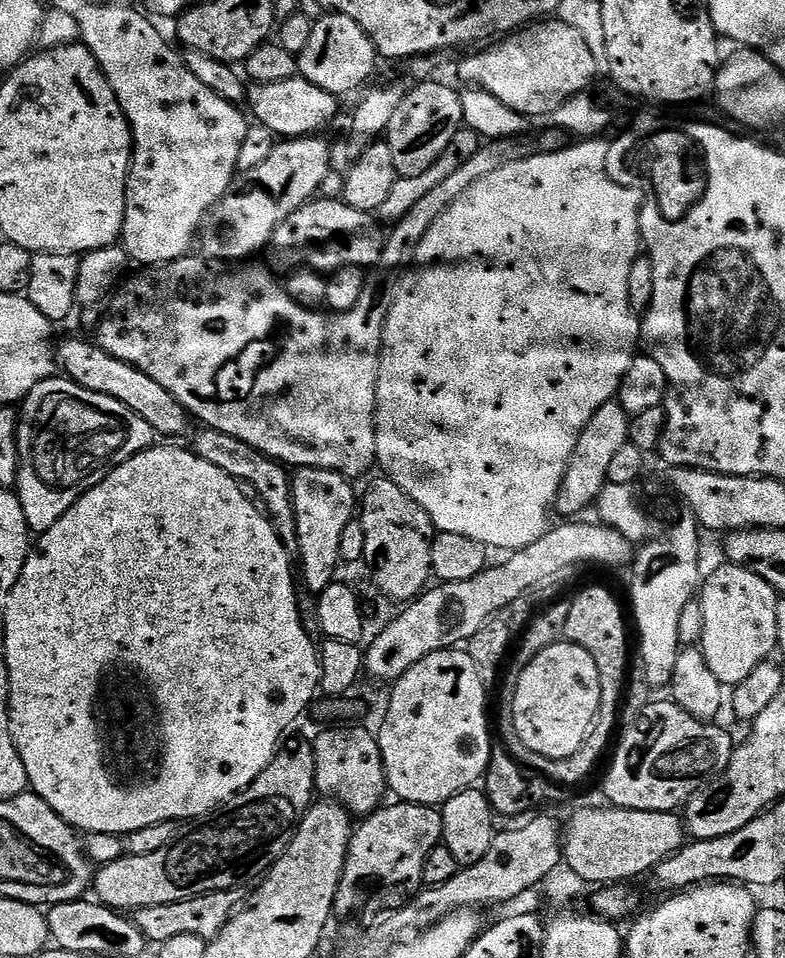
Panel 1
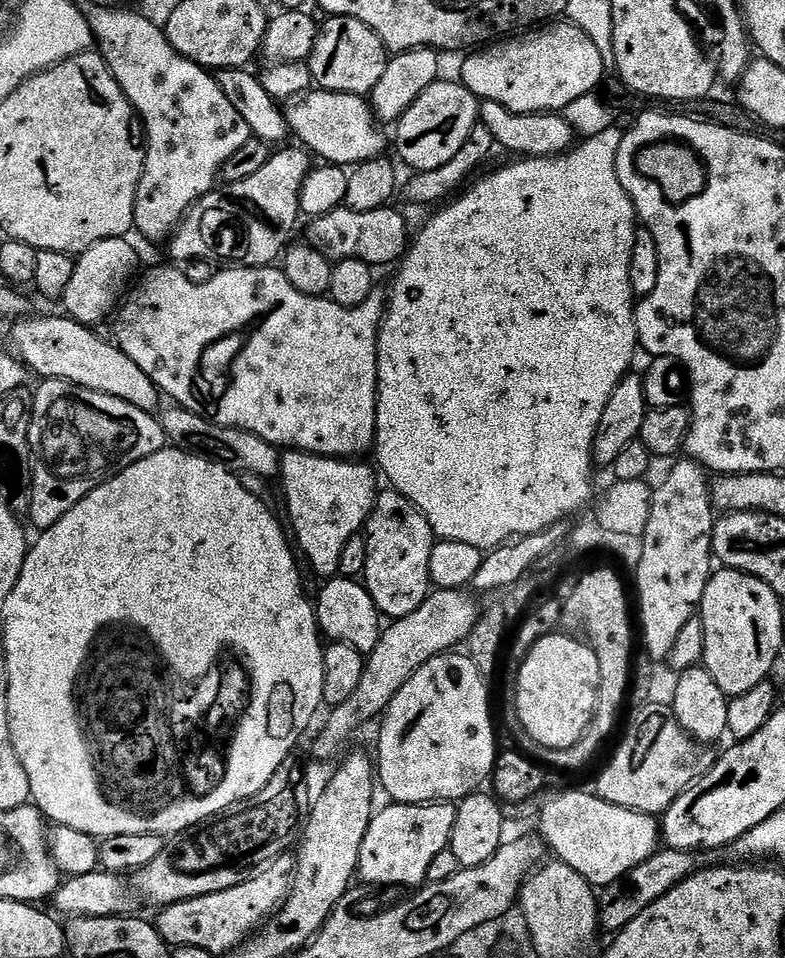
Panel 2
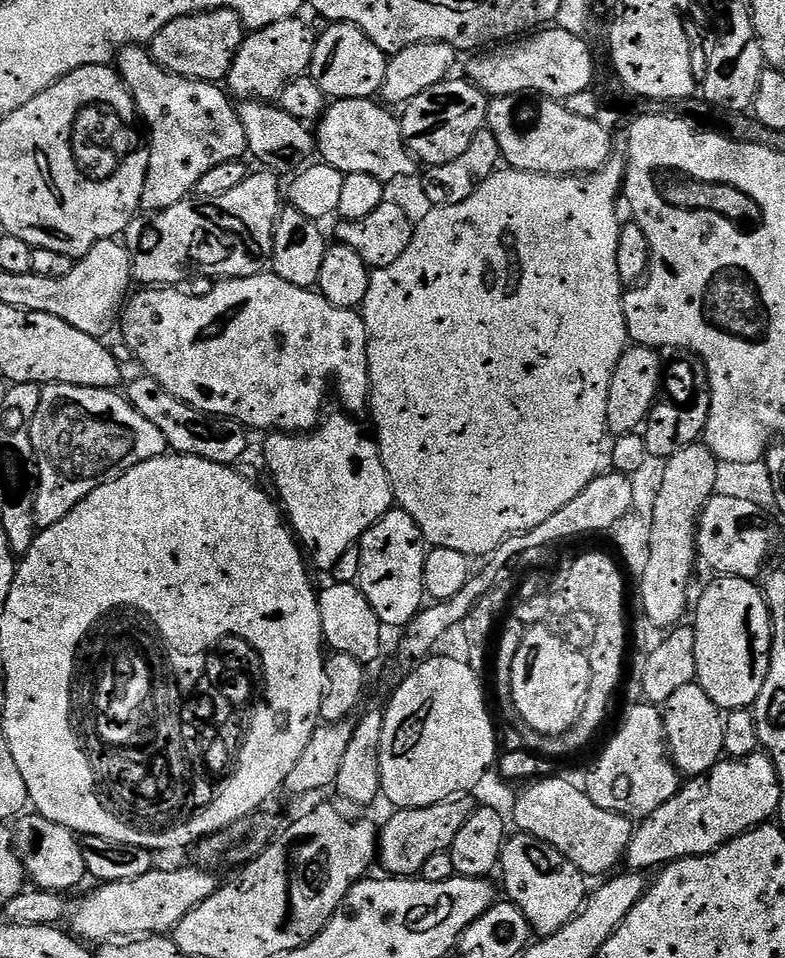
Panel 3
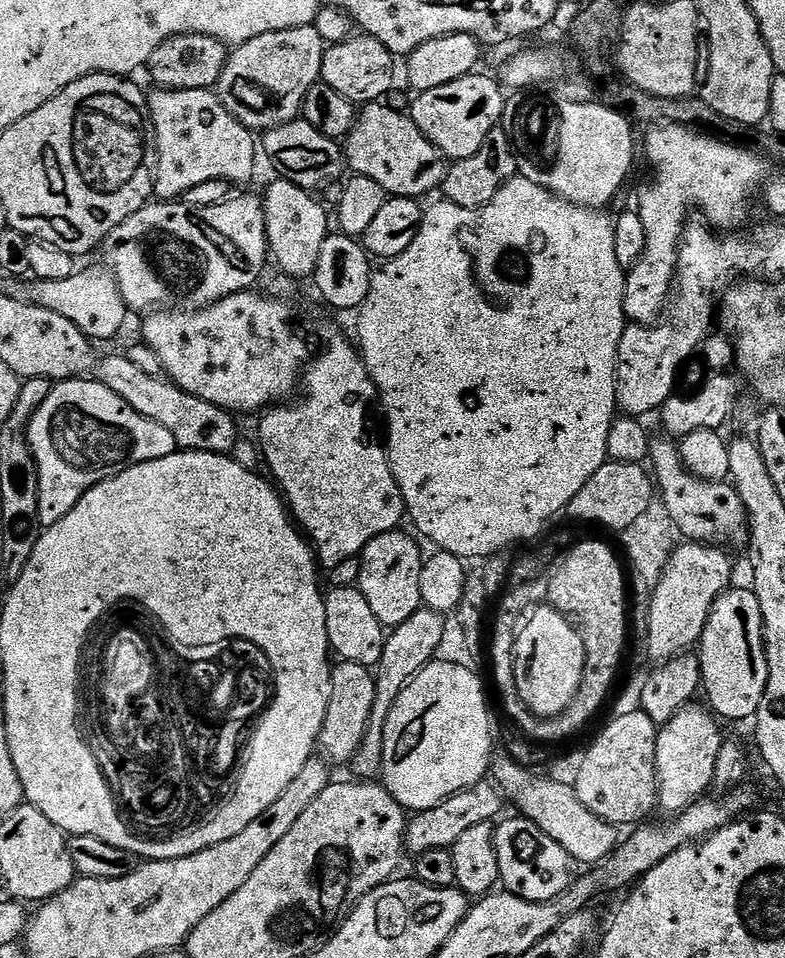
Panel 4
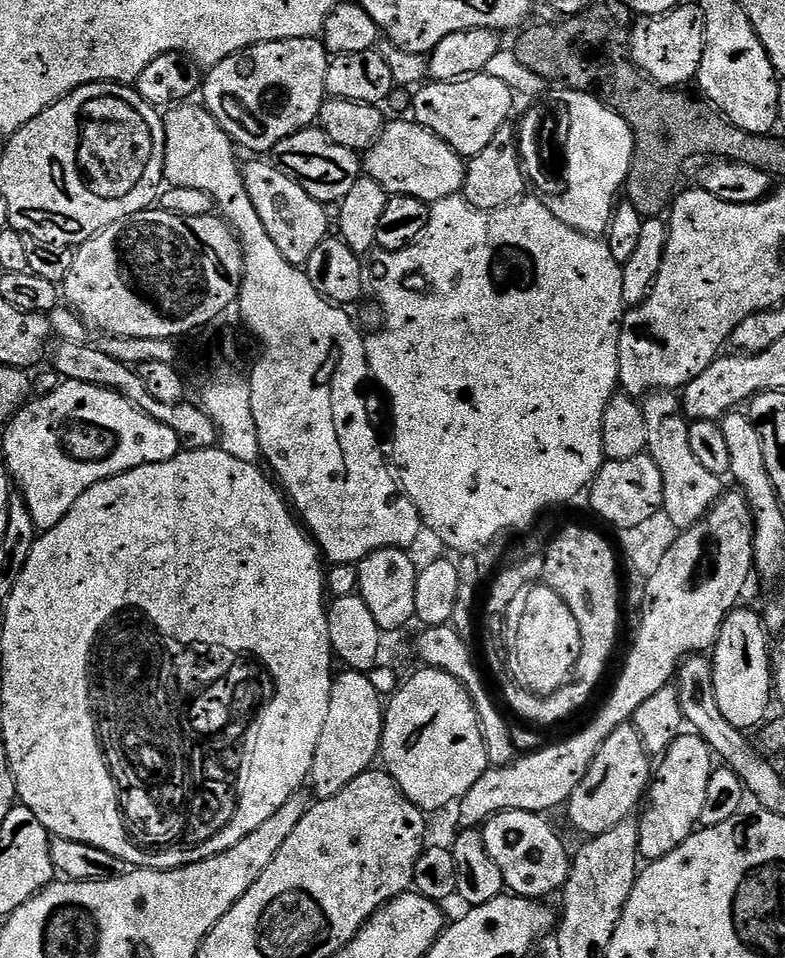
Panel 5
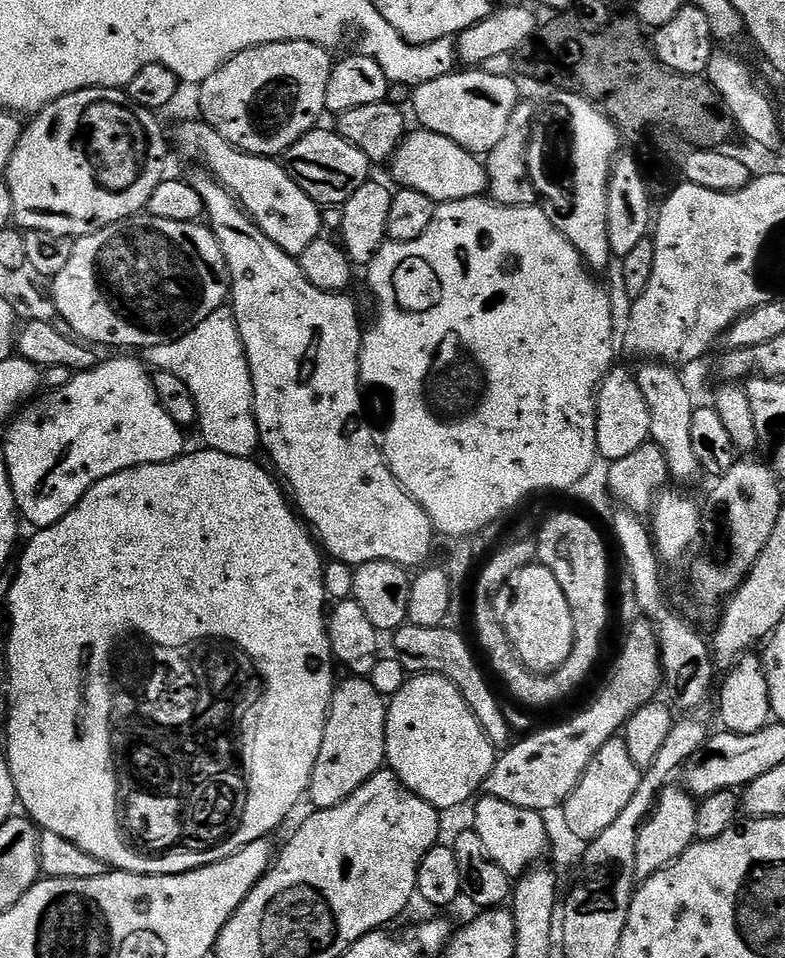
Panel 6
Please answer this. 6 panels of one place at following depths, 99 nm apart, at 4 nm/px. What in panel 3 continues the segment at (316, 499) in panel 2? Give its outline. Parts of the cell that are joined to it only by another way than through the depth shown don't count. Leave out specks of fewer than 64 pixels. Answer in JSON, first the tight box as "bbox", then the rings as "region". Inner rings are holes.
{"bbox":[263,415,394,574],"region":[[[343,415],[332,416],[329,420],[327,417],[310,432],[272,432],[263,437],[264,460],[272,471],[272,480],[276,483],[277,490],[280,491],[278,500],[286,513],[287,523],[306,549],[311,563],[316,563],[324,574],[331,573],[338,558],[342,558],[346,550],[357,547],[366,530],[373,528],[394,507],[390,478],[380,457],[380,445],[372,438],[364,440],[359,426],[352,421],[355,419],[351,415]]]}

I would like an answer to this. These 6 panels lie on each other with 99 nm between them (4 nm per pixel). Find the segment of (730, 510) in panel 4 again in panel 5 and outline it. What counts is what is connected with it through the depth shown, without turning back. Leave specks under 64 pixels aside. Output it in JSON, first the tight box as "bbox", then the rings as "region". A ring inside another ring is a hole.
{"bbox":[642,391,726,530],"region":[[[653,391],[643,401],[642,407],[646,418],[646,455],[662,474],[662,510],[677,530],[693,528],[724,495],[726,485],[717,473],[706,470],[706,466],[694,458],[694,450],[690,450],[690,421],[682,411],[681,397],[675,391]]]}

